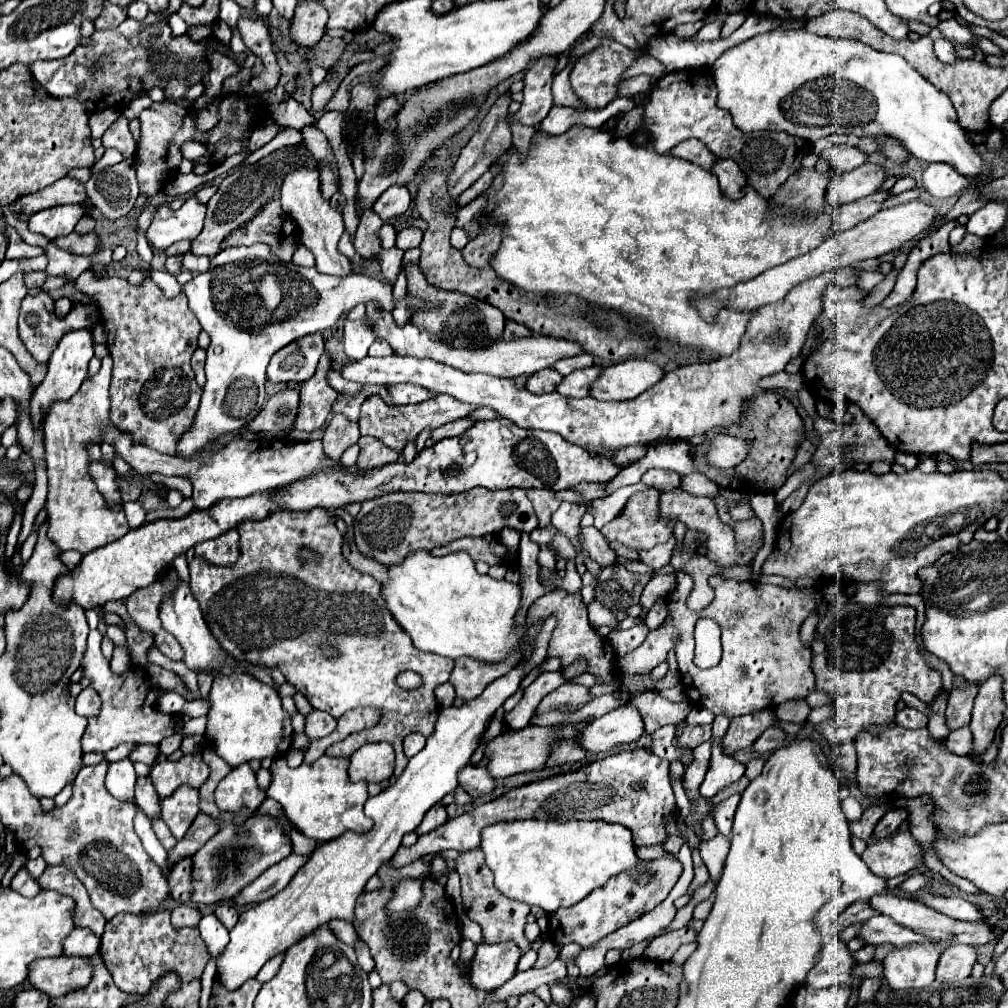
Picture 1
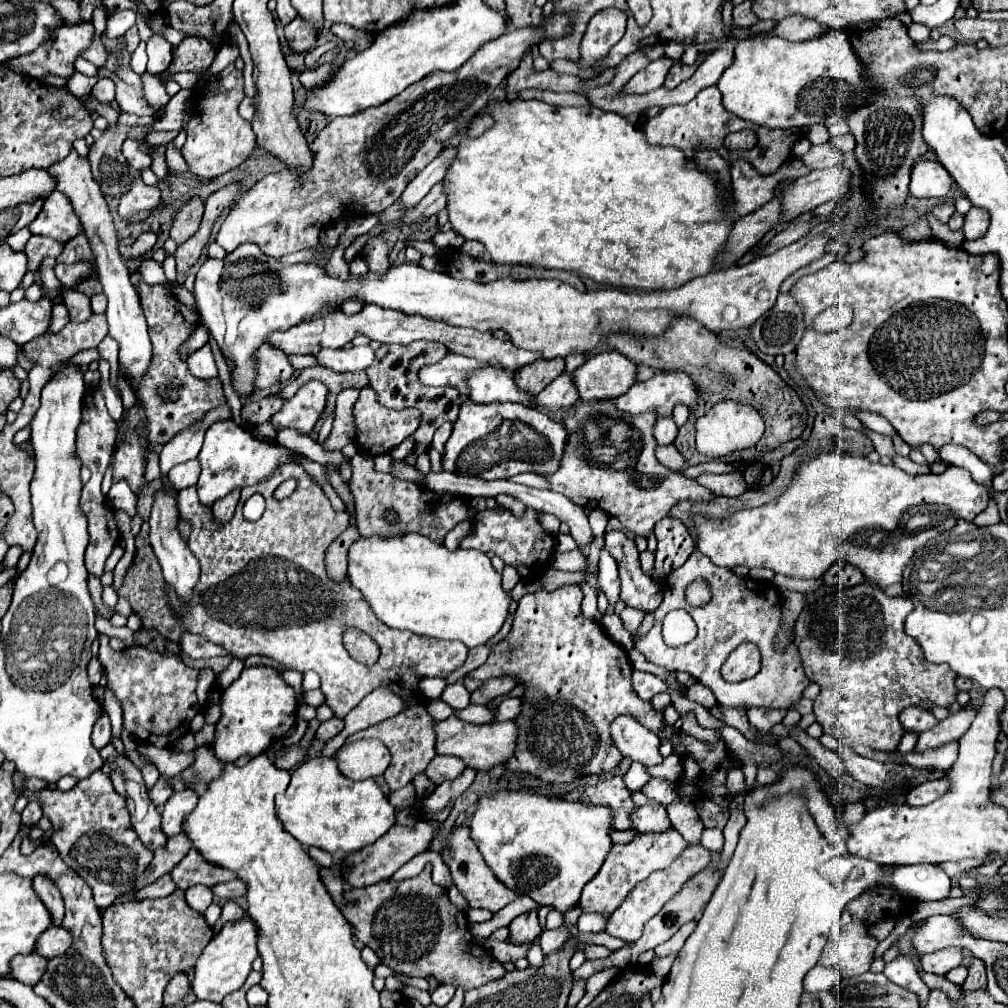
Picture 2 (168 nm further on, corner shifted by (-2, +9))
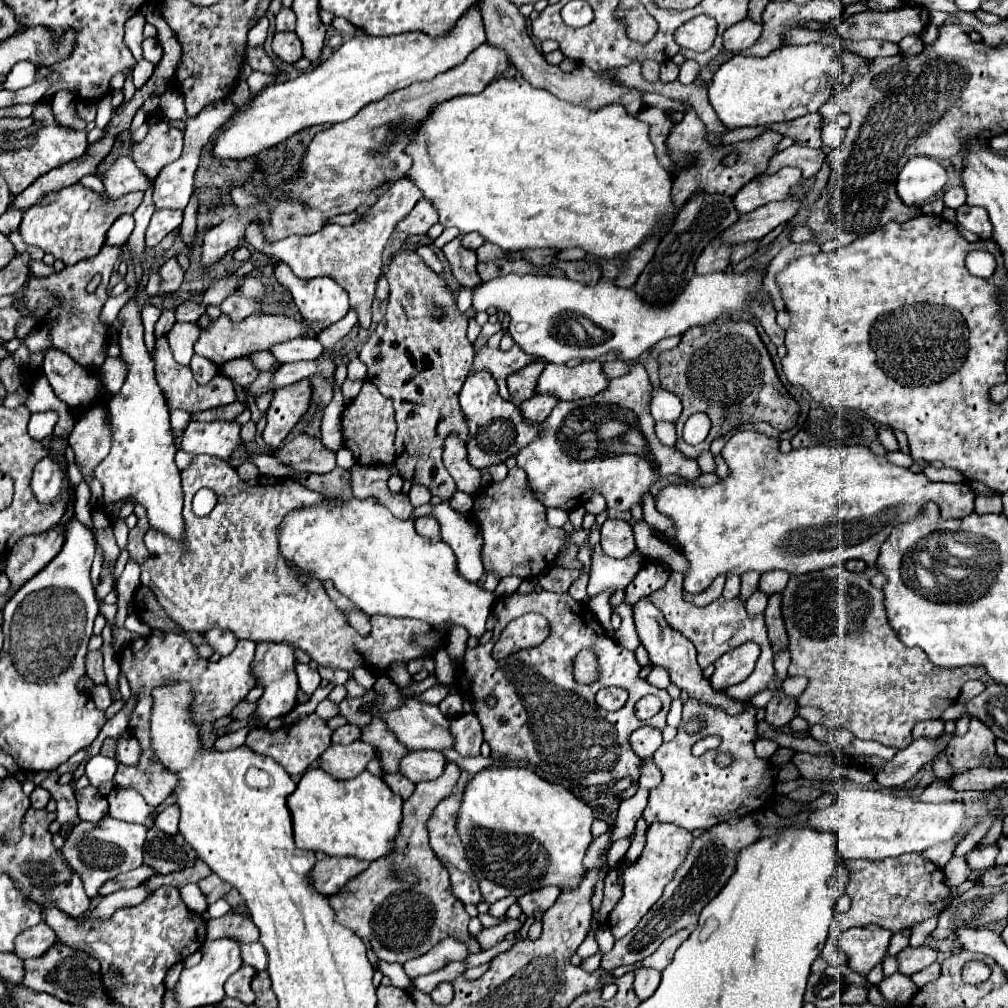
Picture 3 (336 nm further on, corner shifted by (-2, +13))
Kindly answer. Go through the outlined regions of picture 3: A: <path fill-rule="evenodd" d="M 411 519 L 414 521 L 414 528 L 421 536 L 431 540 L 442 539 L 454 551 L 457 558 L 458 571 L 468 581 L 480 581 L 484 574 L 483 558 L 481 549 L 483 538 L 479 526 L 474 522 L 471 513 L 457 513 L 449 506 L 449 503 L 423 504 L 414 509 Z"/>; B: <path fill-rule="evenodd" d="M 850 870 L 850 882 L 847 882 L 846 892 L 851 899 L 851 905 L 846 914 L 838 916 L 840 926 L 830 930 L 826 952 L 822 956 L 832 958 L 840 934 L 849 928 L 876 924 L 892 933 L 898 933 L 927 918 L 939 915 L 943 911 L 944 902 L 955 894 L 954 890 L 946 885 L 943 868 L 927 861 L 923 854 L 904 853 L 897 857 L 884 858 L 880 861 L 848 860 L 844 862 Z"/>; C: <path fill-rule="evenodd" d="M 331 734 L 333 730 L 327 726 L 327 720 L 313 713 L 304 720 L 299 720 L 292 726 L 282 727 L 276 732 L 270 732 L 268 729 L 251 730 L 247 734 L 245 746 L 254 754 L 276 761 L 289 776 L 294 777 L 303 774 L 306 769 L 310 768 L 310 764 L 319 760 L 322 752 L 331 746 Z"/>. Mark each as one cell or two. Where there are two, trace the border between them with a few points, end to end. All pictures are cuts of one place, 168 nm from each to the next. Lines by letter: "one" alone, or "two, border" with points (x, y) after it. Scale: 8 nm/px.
A: two, border (413, 520), (421, 515), (430, 514), (439, 526), (439, 538)
B: one
C: one

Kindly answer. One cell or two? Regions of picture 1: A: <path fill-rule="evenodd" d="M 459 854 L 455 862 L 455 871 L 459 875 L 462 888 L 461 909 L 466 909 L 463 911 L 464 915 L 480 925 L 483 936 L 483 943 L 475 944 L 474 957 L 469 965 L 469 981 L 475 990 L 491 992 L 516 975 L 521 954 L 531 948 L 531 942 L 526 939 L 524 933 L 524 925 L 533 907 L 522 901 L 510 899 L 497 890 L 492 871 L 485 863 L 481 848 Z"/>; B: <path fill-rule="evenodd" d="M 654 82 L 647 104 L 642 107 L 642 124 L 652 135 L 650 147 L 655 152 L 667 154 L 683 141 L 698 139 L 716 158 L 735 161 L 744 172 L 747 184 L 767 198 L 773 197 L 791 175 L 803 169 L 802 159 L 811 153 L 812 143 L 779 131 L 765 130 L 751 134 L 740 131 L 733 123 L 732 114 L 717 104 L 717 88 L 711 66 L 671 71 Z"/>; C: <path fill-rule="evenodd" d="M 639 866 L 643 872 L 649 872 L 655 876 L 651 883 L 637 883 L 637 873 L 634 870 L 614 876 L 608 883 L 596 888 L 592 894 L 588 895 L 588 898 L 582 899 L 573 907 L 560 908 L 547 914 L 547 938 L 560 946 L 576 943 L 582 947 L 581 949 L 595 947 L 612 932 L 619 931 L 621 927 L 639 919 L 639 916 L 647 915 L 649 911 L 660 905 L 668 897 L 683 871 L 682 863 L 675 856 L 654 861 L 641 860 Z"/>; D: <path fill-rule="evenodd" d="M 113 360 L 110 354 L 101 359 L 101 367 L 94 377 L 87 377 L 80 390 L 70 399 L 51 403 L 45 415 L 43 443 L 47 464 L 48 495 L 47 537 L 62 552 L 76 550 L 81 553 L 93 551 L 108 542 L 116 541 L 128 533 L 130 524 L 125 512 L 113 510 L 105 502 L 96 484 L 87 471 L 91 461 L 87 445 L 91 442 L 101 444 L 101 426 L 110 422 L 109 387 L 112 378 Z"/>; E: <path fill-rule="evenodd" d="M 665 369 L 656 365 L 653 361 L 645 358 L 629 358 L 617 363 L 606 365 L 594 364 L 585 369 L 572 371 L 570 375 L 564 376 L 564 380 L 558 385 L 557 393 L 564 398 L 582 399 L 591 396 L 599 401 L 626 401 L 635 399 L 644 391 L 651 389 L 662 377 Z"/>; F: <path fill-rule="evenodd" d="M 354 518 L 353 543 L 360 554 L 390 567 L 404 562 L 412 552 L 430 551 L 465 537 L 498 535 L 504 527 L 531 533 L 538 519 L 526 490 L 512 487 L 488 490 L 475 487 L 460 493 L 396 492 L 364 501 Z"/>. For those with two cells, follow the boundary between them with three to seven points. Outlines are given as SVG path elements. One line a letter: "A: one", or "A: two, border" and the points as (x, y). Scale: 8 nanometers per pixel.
A: two, border (483, 942), (496, 944), (511, 941), (521, 953)
B: one
C: one
D: one
E: two, border (605, 365), (589, 387), (589, 395)
F: one

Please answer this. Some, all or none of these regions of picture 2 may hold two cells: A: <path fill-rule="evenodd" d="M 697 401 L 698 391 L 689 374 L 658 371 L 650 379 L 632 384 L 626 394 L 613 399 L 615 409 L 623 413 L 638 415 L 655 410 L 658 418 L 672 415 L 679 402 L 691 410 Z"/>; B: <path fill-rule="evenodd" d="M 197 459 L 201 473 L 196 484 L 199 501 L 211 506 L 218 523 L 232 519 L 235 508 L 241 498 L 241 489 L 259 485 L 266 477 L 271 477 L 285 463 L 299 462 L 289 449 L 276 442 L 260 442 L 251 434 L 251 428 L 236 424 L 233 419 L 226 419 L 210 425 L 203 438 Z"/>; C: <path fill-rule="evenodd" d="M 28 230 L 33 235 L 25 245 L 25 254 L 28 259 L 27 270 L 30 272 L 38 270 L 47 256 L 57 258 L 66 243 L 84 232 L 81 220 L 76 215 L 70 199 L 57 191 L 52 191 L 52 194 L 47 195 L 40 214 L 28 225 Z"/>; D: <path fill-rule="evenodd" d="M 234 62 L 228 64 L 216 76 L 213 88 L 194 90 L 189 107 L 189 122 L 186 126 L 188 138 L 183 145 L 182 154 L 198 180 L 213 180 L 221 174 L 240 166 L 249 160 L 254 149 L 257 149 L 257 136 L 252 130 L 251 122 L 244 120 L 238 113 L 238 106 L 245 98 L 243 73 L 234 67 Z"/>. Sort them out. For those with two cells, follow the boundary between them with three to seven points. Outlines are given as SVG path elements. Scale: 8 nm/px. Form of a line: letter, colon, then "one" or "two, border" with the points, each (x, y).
A: one
B: two, border (240, 489), (235, 488), (224, 496), (219, 497), (212, 506)
C: two, border (33, 235), (46, 235), (63, 245)
D: one

